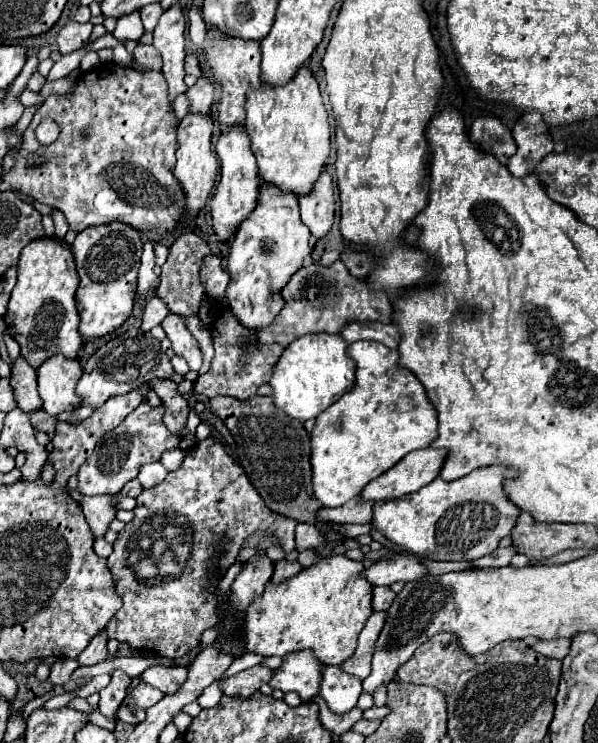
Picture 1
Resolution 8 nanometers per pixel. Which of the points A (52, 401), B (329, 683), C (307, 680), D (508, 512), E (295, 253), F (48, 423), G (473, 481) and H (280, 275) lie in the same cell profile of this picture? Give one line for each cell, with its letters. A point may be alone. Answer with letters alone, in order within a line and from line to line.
A
B
C
D G
E H
F

